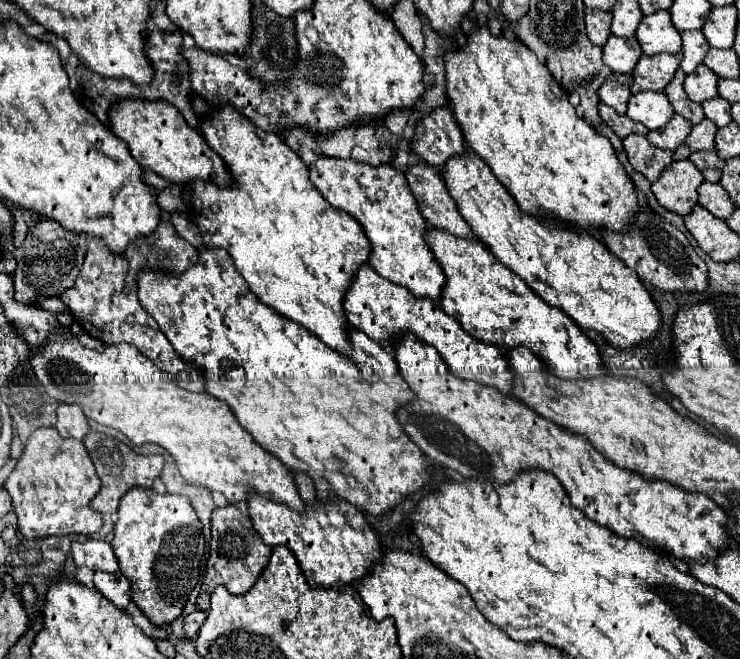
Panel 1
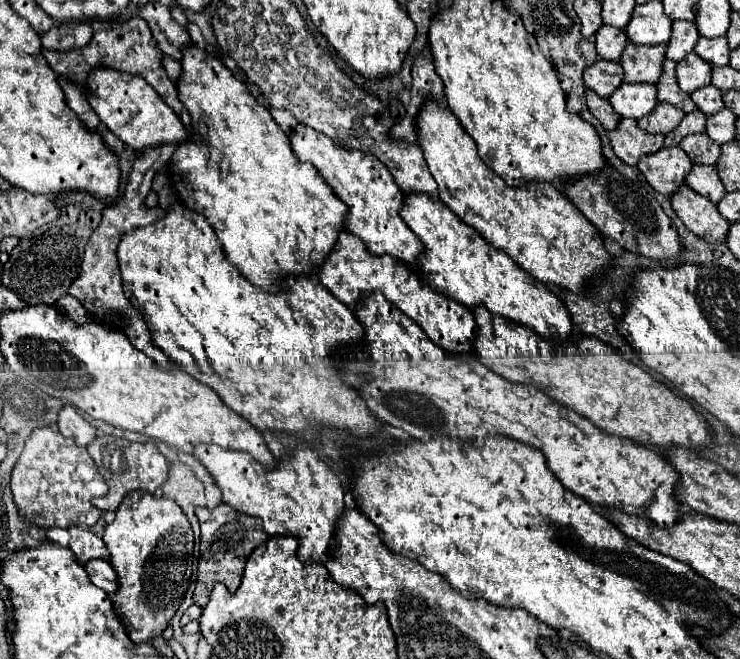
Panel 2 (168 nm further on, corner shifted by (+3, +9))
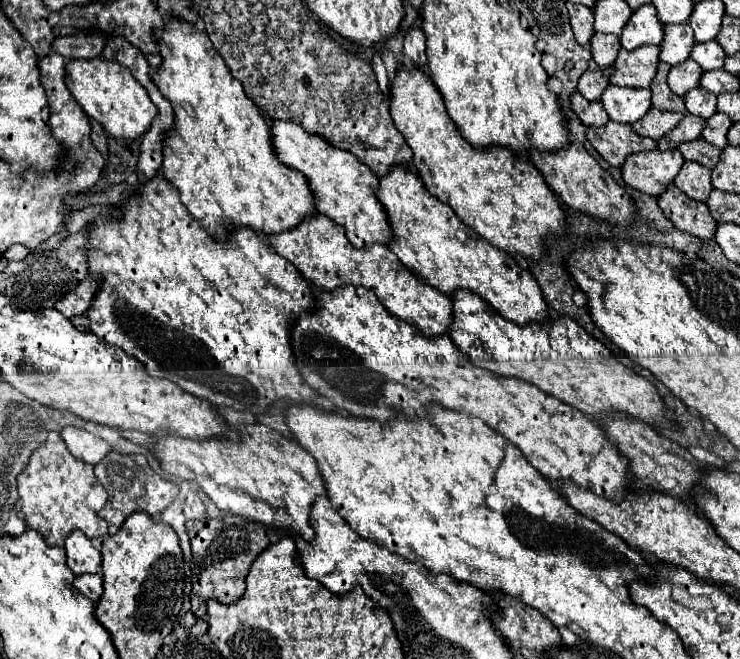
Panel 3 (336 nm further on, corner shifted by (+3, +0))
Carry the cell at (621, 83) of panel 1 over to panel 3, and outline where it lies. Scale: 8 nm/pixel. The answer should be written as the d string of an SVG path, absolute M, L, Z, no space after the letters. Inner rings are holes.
M613 67L597 69L597 71L585 71L581 75L581 79L579 79L577 91L589 101L599 101L601 99L601 91L605 91L605 87L609 85L611 75L613 75Z

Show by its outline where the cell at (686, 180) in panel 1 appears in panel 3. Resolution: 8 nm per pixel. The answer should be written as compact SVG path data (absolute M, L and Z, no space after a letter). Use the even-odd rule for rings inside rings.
M655 149L645 151L641 155L629 155L621 169L623 181L641 193L659 197L673 183L683 163L685 159L677 149L673 151Z

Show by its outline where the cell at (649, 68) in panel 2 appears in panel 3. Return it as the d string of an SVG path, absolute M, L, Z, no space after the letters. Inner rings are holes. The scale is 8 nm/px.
M643 45L633 51L621 49L615 61L615 73L611 75L611 83L617 87L649 87L657 63L659 63L659 47Z

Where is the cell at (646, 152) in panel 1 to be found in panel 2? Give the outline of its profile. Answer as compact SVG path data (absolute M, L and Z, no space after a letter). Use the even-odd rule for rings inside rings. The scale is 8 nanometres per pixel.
M621 118L617 130L609 130L607 138L611 140L615 156L629 166L635 166L645 152L651 154L663 148L663 134L643 132L633 118Z

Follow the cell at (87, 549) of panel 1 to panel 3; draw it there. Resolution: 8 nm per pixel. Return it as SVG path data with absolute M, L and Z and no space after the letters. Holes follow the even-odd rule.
M73 531L65 539L65 551L67 551L67 565L75 575L101 571L101 553L81 531Z

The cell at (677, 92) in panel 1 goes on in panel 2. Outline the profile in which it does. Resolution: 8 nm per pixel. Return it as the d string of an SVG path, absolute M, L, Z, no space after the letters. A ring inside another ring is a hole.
M665 58L663 62L663 74L659 78L659 82L655 84L657 88L657 98L659 102L667 102L673 104L677 108L681 108L683 112L693 112L695 104L691 100L689 94L685 94L679 86L677 86L677 78L675 78L675 62Z

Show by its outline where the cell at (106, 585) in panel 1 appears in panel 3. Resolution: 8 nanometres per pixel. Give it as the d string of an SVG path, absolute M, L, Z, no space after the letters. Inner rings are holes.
M85 573L75 577L73 581L75 589L79 589L85 597L89 597L91 601L99 601L103 595L103 577L99 573Z

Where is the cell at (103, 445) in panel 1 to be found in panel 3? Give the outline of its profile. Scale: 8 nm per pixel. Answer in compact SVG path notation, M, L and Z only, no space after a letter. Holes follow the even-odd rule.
M111 451L109 455L105 455L105 459L101 459L101 463L95 465L95 475L109 493L109 503L105 503L105 507L97 515L117 527L121 527L121 523L135 511L159 515L179 493L179 487L175 483L163 479L149 467L145 455L125 455Z

